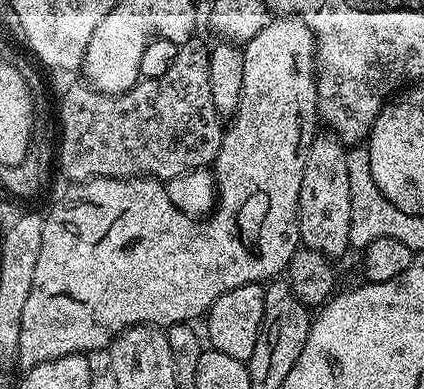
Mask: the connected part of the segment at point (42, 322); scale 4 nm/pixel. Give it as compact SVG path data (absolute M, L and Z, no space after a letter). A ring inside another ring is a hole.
M277 16L267 24L267 28L263 28L263 32L259 32L259 36L255 36L251 41L244 43L243 46L243 96L239 100L239 108L237 113L233 115L228 123L227 129L223 134L221 151L217 154L215 163L215 181L219 191L219 201L216 203L215 209L208 216L202 217L200 220L189 218L183 212L179 212L179 208L175 208L175 204L171 204L171 200L165 191L165 182L148 176L144 178L91 178L87 182L78 182L70 185L69 191L50 208L49 214L44 215L45 223L43 224L43 244L39 252L39 264L35 264L35 280L31 280L31 296L27 296L27 305L23 308L23 320L21 321L21 331L19 332L19 348L17 349L17 357L22 367L28 368L36 366L39 362L47 360L55 360L59 356L67 356L68 354L88 355L89 350L104 351L112 342L119 337L125 330L132 326L155 326L160 328L168 328L179 324L180 322L192 323L193 318L200 319L202 316L208 315L211 304L215 304L215 300L219 300L219 296L223 296L223 292L231 292L231 288L239 288L243 284L251 284L252 282L268 283L270 280L276 279L278 276L284 275L289 269L289 261L291 256L295 256L295 252L301 246L301 233L299 232L299 188L303 184L303 168L305 161L309 155L309 149L314 138L319 133L319 115L317 112L317 38L313 34L313 30L307 24L303 24L301 19L292 16Z

